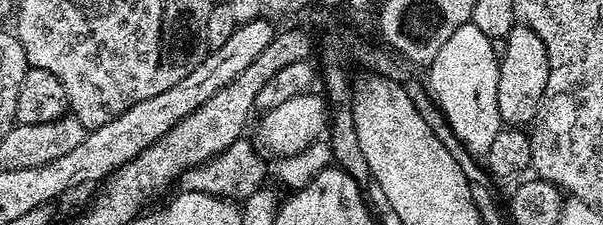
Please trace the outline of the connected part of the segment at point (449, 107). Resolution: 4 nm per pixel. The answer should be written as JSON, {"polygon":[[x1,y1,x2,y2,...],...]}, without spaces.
{"polygon":[[470,23,457,27,449,43,445,43,441,60,432,61,429,72,429,92,442,109,451,130,463,142,468,153,485,155,490,151,493,139,505,125,499,118,497,107,499,58,493,53,491,38,477,31,477,27]]}

